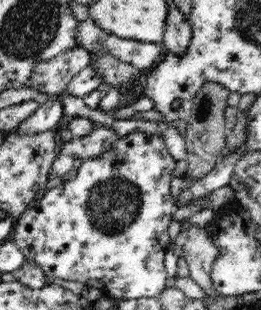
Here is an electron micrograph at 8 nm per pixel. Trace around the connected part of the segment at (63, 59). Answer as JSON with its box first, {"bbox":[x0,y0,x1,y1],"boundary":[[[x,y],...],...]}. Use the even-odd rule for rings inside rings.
{"bbox":[28,47,89,96],"boundary":[[[83,47],[71,48],[53,60],[39,62],[34,67],[28,84],[45,96],[62,93],[75,74],[88,65],[89,51]]]}

